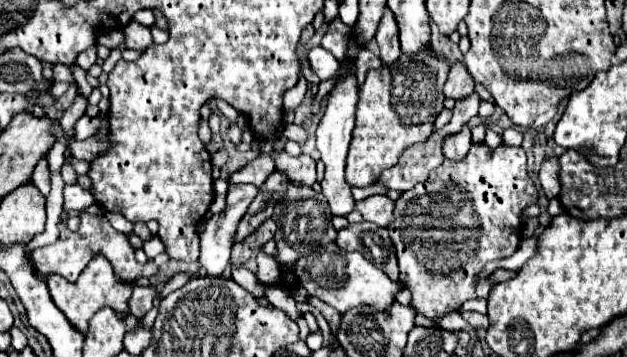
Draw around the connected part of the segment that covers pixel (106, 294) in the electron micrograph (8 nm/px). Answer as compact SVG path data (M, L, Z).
M92 257L92 261L86 265L86 269L80 273L78 281L74 281L74 283L64 281L64 277L52 273L52 277L46 277L46 285L48 285L48 291L50 291L56 307L82 333L88 331L90 317L102 307L112 307L118 313L126 313L128 299L130 299L132 287L134 287L134 285L120 285L120 281L116 281L116 273L112 273L112 265L106 257Z

